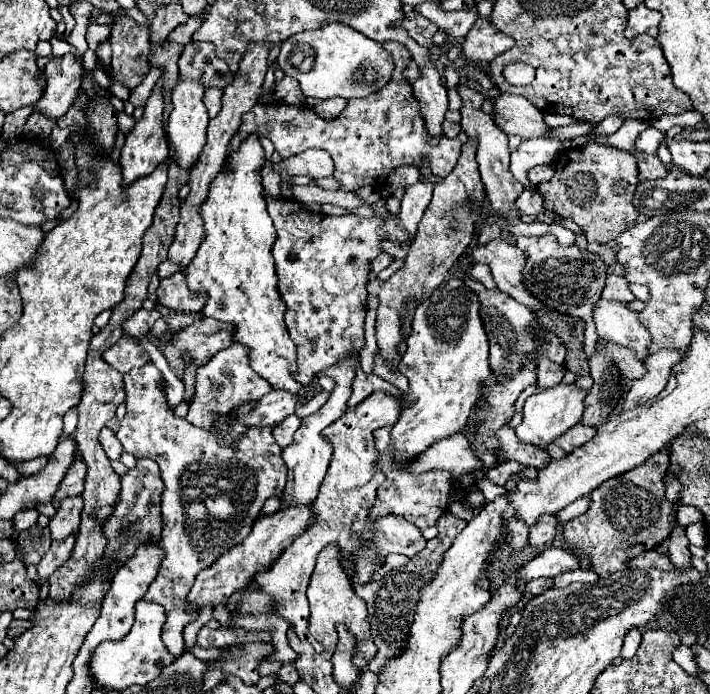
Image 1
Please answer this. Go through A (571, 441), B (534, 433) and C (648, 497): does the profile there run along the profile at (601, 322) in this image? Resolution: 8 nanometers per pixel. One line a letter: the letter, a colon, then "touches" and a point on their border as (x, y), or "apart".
A: apart
B: apart
C: apart

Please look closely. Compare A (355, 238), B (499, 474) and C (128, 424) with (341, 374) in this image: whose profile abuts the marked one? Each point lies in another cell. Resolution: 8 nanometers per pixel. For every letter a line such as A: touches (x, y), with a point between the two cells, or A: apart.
A: touches (339, 357)
B: apart
C: touches (286, 471)

